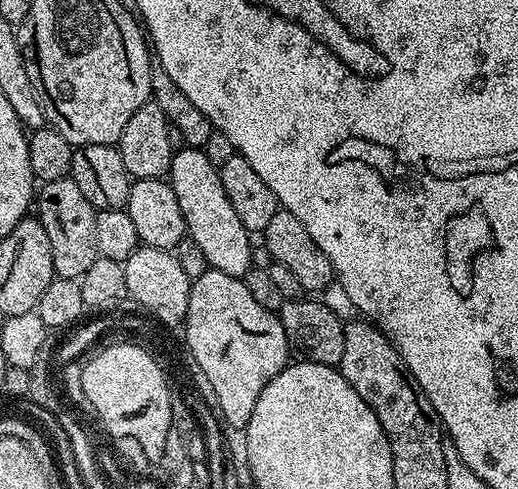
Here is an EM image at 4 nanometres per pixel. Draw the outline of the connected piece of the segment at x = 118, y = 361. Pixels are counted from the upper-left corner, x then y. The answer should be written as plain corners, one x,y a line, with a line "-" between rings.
128,341
113,343
105,347
101,352
94,354
83,369
81,382
83,390
91,405
95,407
96,413
102,419
102,425
109,434
117,441
125,435
131,436
139,441
139,449
142,450
144,458
160,460
165,453
167,445
167,433
171,429
169,423
169,399
167,398
168,383
165,380
166,368
148,354
142,347
136,347

